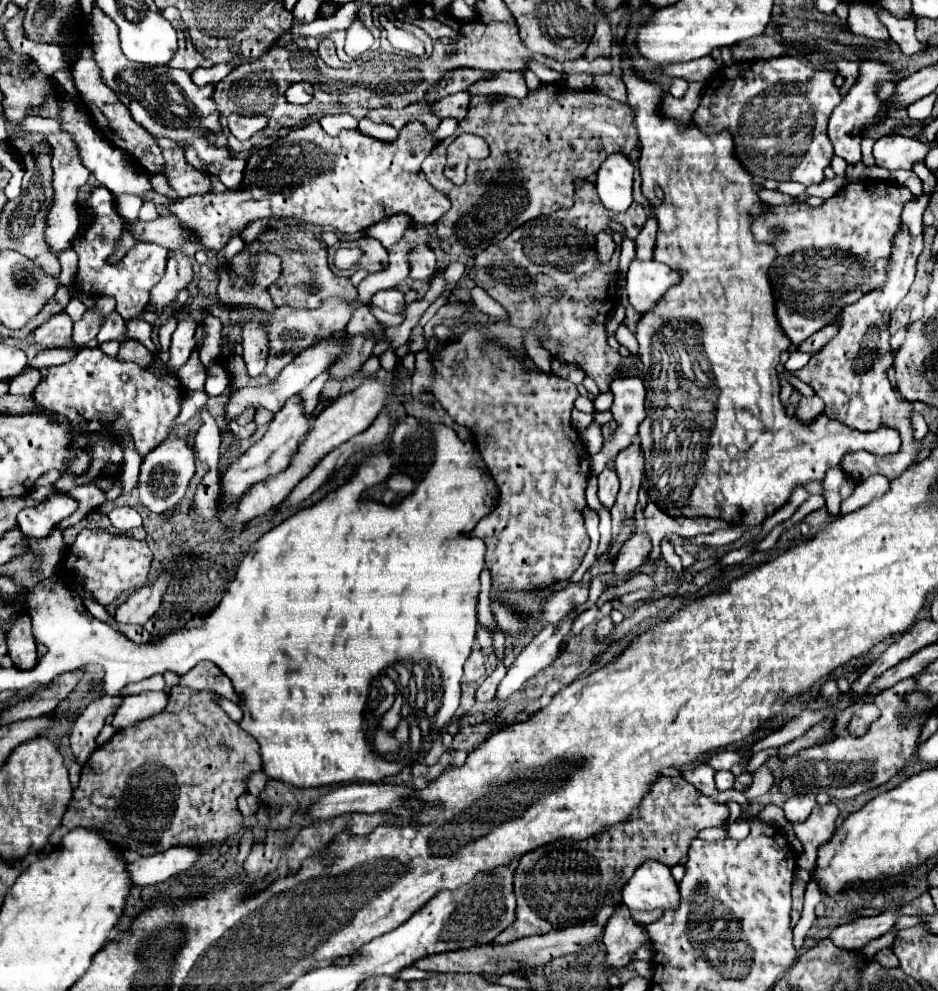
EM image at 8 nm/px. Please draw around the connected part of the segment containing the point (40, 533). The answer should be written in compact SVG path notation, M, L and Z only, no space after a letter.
M53 492L37 508L25 508L17 514L17 526L25 536L45 538L63 518L77 508L77 502L67 494Z

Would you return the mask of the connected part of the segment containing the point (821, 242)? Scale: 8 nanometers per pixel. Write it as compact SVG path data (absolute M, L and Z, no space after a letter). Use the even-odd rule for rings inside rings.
M861 180L861 182L851 182L851 184L847 184L845 188L841 188L831 200L825 200L825 202L823 202L821 206L817 206L817 208L811 208L811 206L807 206L805 202L797 202L797 204L789 204L789 206L769 206L767 212L765 212L765 216L753 220L753 234L755 234L755 240L757 240L757 242L769 242L769 244L775 244L775 246L777 246L777 252L779 252L779 258L787 260L787 264L793 262L793 260L789 260L793 254L799 254L799 252L811 252L811 250L823 250L823 248L839 248L839 250L845 250L845 252L849 252L849 254L861 258L863 272L865 272L863 294L867 294L867 292L873 290L875 286L885 284L885 278L887 278L885 268L887 268L887 264L889 264L889 256L891 256L891 248L893 248L893 238L897 236L897 230L901 230L901 210L905 208L905 202L909 202L909 200L913 200L913 198L915 198L915 196L911 194L909 188L905 188L905 186L895 186L893 182L887 182L887 180ZM773 226L781 226L781 228L787 232L783 240L777 240L777 238L771 234L771 228L773 228Z

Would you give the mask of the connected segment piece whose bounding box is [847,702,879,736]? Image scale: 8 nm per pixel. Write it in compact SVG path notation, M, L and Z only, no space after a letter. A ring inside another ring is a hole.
M867 702L863 708L859 708L859 710L853 714L853 718L851 718L849 726L847 726L847 732L849 732L851 736L867 734L867 730L869 730L867 726L871 726L871 722L877 720L877 718L879 718L879 710L875 708L873 702Z

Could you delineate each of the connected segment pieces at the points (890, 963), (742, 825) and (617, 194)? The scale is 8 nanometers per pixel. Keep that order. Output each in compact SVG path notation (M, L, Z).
M891 948L879 950L879 952L873 956L873 962L881 964L883 968L899 968L899 960L897 960L897 956L893 954Z
M738 820L732 823L728 829L728 836L735 840L745 839L750 832L750 826L747 820Z
M609 154L605 164L601 164L597 172L597 184L595 184L601 202L609 210L617 212L625 210L633 202L631 190L633 190L635 168L629 158L619 160L621 156L625 154Z

